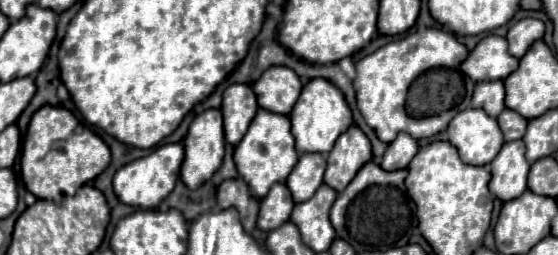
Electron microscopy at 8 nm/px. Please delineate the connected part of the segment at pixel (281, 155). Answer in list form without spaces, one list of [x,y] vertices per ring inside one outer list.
[[[260,108],[254,116],[248,132],[240,140],[240,144],[234,150],[234,162],[242,178],[246,178],[250,192],[254,198],[264,198],[274,182],[284,182],[294,168],[294,162],[298,162],[298,152],[294,148],[294,136],[290,132],[290,118],[284,114],[274,114],[270,110]]]

